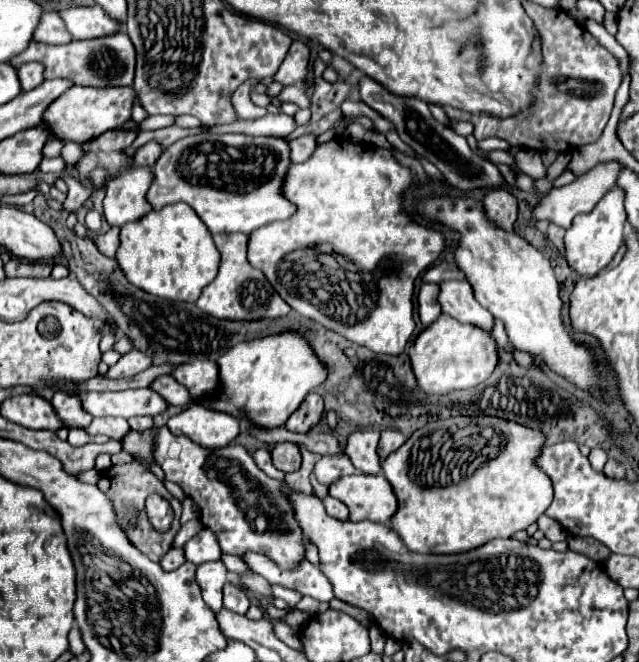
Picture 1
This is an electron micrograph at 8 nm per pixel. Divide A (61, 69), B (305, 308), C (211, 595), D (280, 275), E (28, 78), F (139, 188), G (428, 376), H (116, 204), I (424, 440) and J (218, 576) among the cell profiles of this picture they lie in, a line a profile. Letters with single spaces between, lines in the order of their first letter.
A
B D
C J
E
F H
G
I

